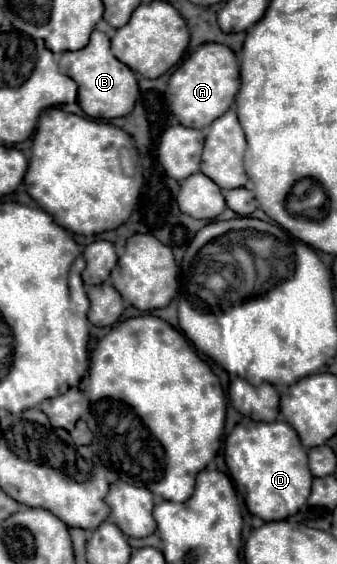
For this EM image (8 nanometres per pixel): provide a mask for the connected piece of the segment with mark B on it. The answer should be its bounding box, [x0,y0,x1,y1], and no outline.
[60,30,138,118]

